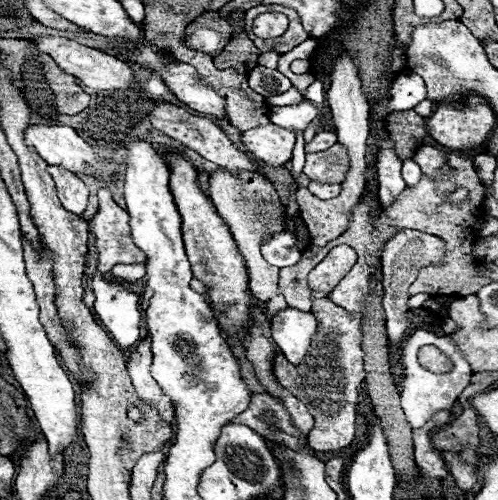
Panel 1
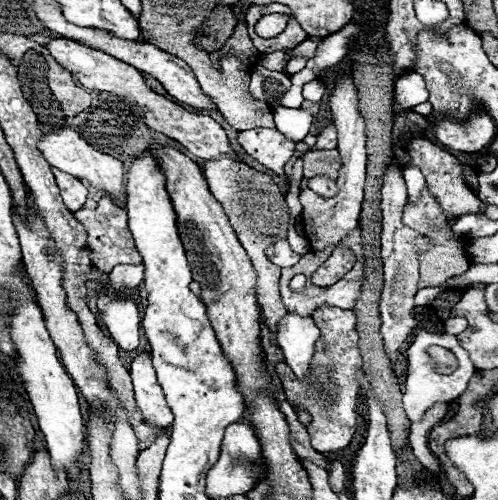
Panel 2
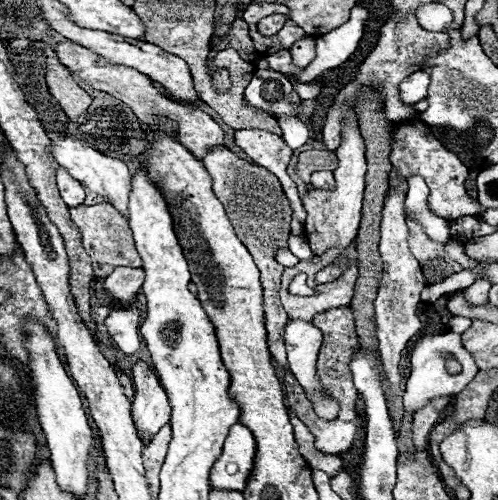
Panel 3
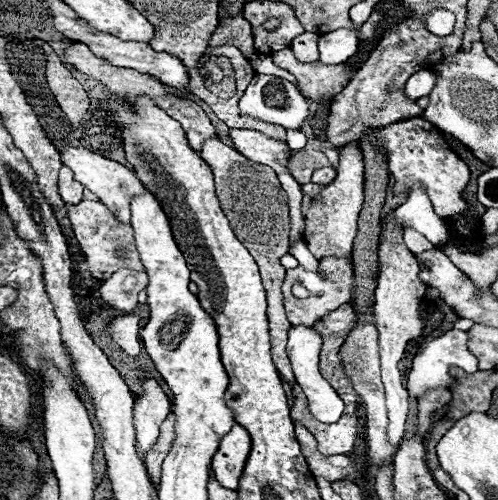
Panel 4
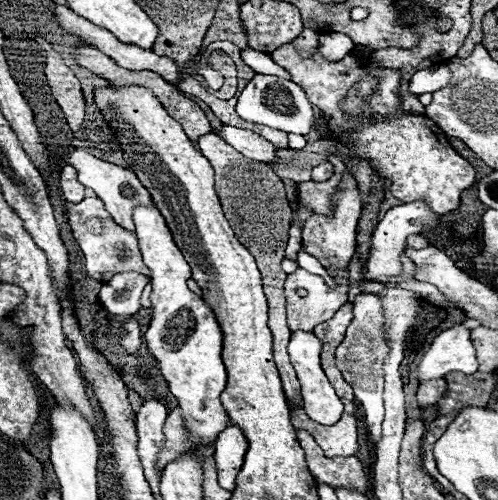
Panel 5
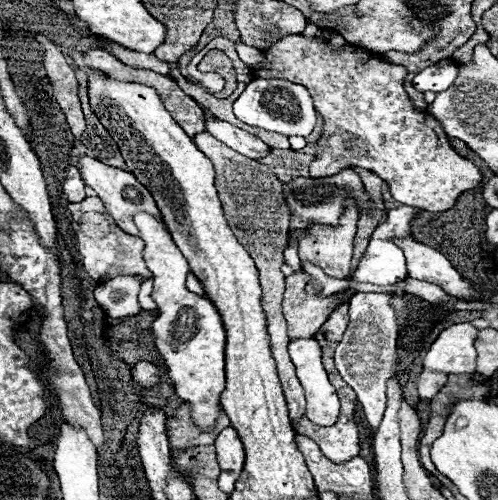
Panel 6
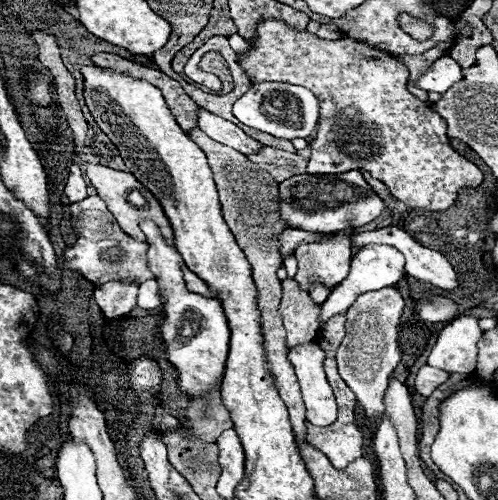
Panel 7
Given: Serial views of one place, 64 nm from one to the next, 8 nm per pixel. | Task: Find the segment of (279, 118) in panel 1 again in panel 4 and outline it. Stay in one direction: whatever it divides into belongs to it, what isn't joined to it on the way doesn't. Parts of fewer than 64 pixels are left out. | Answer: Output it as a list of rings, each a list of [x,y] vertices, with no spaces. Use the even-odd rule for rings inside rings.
[[[288,130],[288,132],[286,132],[286,144],[288,144],[294,152],[298,152],[298,150],[302,150],[302,148],[306,146],[306,134],[304,134],[302,130]]]

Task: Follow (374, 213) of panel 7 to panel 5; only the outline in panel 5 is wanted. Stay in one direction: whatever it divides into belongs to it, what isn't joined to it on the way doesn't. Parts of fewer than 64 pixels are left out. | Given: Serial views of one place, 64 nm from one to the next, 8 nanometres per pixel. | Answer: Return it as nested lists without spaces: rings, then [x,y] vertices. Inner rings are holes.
[[[340,160],[340,166],[336,168],[334,176],[326,182],[300,182],[298,184],[298,202],[306,206],[310,212],[318,214],[330,214],[330,194],[340,182],[344,170],[344,162]]]

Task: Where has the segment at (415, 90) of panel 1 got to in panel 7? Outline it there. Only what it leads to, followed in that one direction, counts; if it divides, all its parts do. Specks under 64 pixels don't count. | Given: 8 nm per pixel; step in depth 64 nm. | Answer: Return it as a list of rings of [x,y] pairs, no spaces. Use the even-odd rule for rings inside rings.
[[[450,56],[438,58],[416,82],[418,88],[426,92],[446,92],[450,86],[454,86],[462,78],[462,68],[458,62],[450,60]]]

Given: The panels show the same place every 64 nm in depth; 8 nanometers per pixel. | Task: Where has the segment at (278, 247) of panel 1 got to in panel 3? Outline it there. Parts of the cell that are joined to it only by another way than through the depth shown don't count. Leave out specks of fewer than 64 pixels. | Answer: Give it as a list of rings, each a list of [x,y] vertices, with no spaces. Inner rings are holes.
[[[280,248],[280,250],[276,250],[276,262],[278,264],[282,264],[282,266],[294,266],[298,264],[298,258],[288,250],[288,248]]]

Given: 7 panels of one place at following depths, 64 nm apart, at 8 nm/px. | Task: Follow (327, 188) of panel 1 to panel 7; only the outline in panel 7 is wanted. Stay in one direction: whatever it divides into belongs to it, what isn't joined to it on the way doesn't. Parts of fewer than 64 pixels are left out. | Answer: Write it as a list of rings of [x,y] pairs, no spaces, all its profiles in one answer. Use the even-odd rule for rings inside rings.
[[[266,20],[256,30],[258,38],[250,44],[250,52],[240,58],[250,82],[288,82],[300,84],[314,92],[320,100],[318,136],[312,140],[312,156],[308,160],[308,174],[342,174],[348,170],[366,170],[382,180],[392,196],[408,208],[446,210],[454,204],[462,188],[476,188],[482,182],[482,172],[470,160],[460,156],[448,142],[446,122],[432,110],[430,102],[416,100],[408,90],[408,68],[390,54],[370,48],[362,42],[340,38],[322,40],[306,30],[290,30],[278,20]]]

